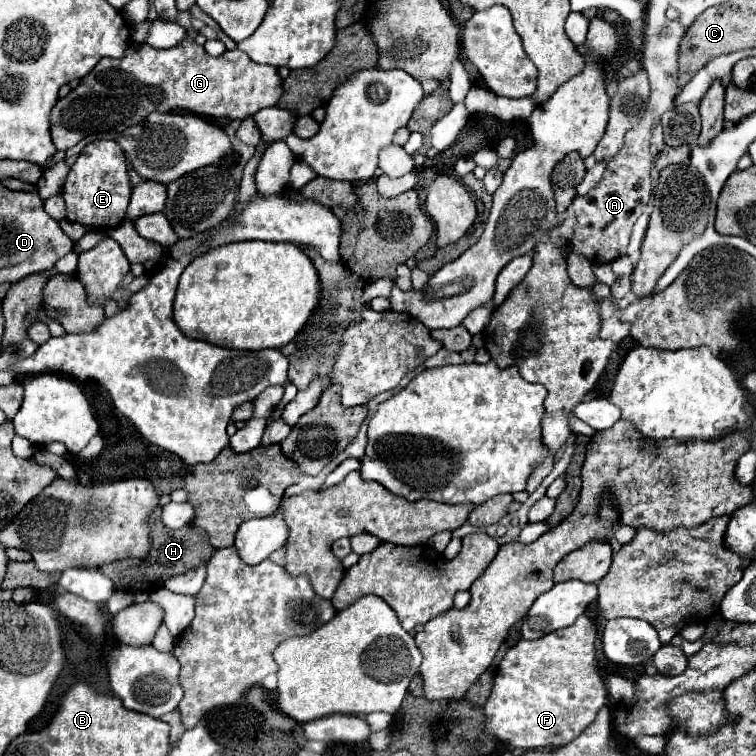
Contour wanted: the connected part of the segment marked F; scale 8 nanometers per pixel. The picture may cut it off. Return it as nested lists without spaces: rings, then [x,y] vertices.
[[[581,615],[573,627],[553,631],[537,641],[519,641],[517,645],[513,645],[499,663],[493,691],[487,703],[483,705],[489,733],[493,733],[499,741],[507,741],[511,747],[537,749],[549,745],[551,747],[567,745],[585,727],[589,727],[597,711],[607,701],[607,689],[597,671],[595,661],[595,637],[597,637],[595,625],[585,615]]]

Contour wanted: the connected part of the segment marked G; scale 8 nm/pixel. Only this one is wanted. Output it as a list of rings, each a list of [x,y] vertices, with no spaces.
[[[185,37],[185,41],[171,49],[155,49],[151,45],[129,45],[125,49],[125,57],[111,59],[105,57],[93,67],[89,75],[81,79],[81,83],[51,111],[51,135],[53,145],[59,151],[65,151],[77,145],[83,137],[91,133],[107,133],[117,131],[123,133],[127,127],[133,127],[153,111],[169,113],[169,111],[189,111],[207,117],[227,117],[227,119],[243,119],[247,115],[257,113],[263,107],[273,107],[281,97],[281,77],[273,65],[259,65],[251,61],[239,49],[225,51],[221,57],[209,57],[201,45],[193,41],[193,37]]]

